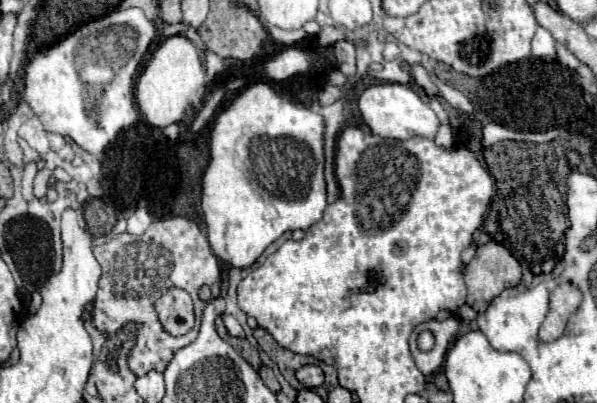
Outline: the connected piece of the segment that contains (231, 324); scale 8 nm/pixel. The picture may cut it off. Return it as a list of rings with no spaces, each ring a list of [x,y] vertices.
[[[225,314],[223,316],[223,322],[230,335],[245,338],[244,330],[234,316]]]

